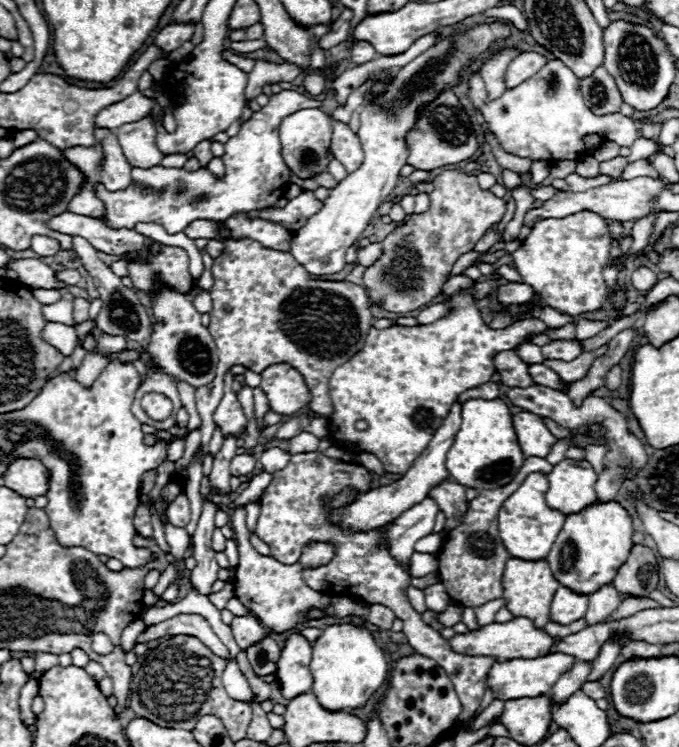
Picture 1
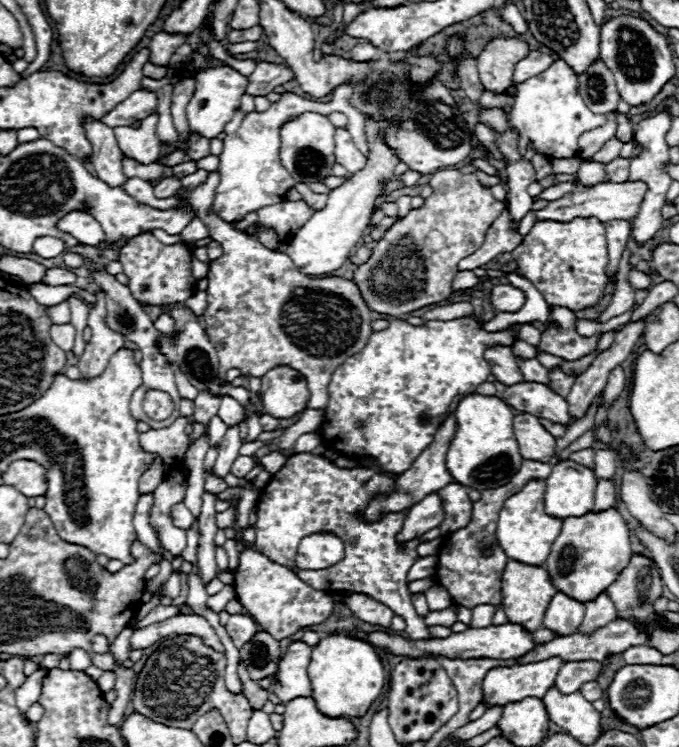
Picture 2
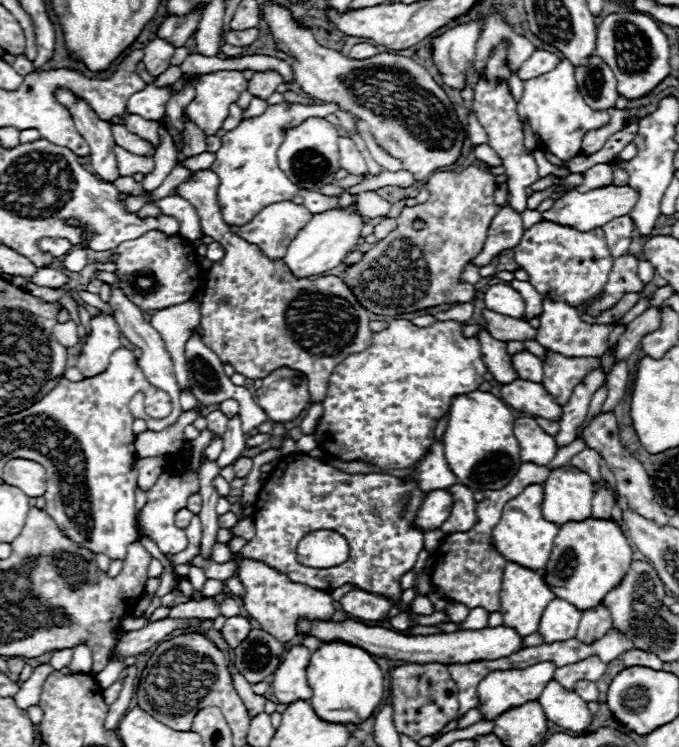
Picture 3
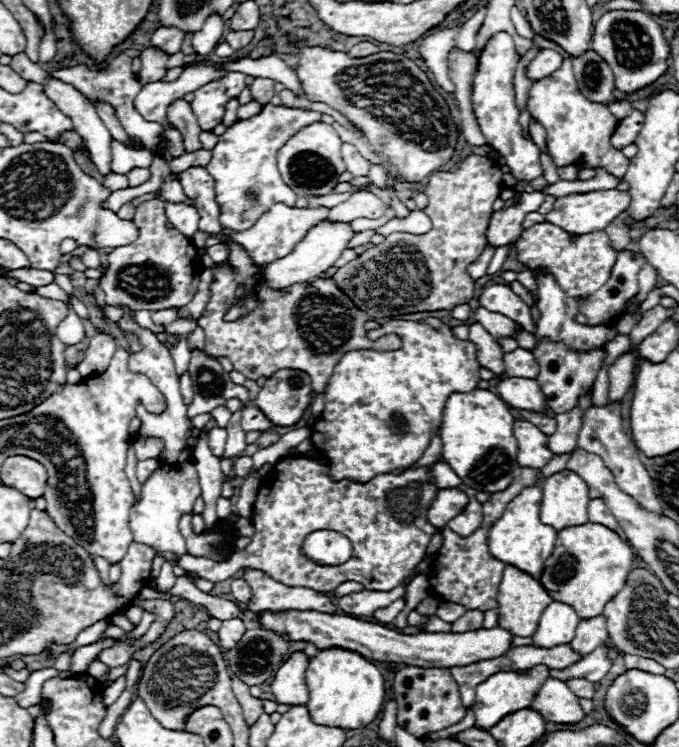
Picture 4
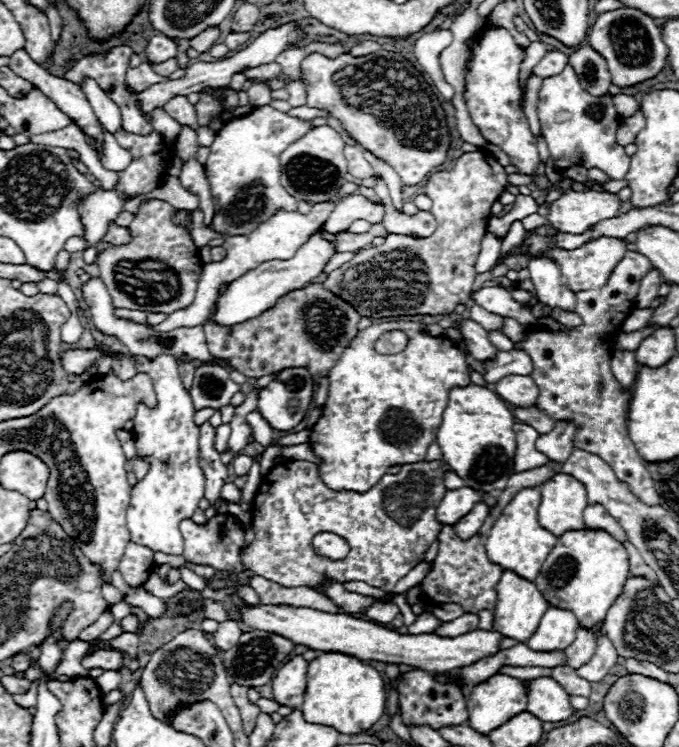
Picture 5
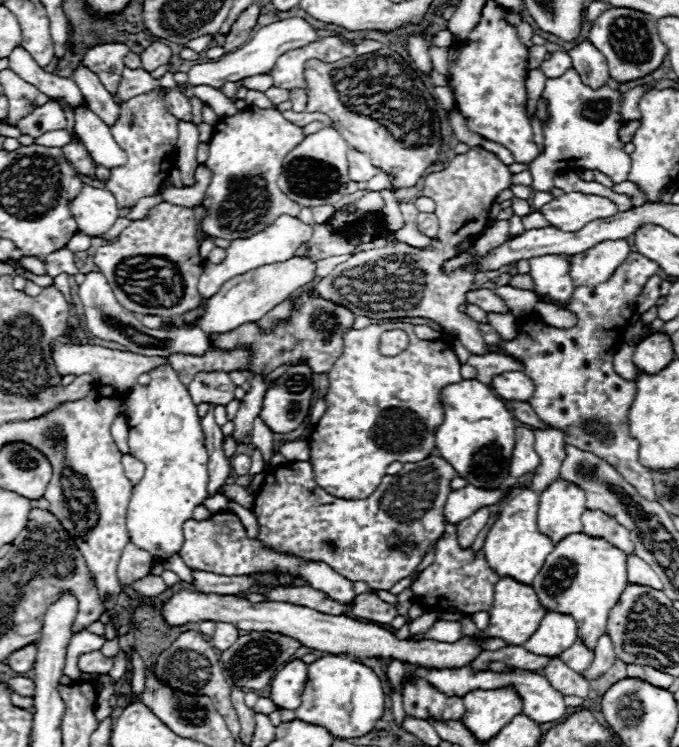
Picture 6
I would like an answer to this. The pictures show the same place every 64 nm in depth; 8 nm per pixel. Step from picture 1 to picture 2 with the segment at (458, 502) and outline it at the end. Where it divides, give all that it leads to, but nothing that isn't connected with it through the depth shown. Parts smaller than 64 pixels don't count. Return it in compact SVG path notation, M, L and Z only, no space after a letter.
M452 482L440 488L438 496L444 506L444 520L440 524L440 530L448 534L464 528L472 516L472 500L468 498L468 488Z

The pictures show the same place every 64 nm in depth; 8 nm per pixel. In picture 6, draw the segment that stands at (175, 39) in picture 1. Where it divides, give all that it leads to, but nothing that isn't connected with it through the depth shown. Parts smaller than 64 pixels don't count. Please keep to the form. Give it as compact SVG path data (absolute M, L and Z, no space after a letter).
M126 68L124 74L122 74L122 82L120 82L120 88L118 88L118 94L116 94L116 102L126 102L128 98L132 96L138 96L138 94L146 94L154 88L160 86L160 80L152 78L150 72L146 72L144 68L136 68L136 70L130 70Z

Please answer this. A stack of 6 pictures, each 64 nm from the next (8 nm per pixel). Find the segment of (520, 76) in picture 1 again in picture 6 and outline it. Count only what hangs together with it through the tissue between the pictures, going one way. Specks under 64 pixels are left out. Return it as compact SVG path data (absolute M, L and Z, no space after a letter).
M552 52L550 60L544 60L540 64L540 70L544 72L546 78L556 78L560 74L564 74L564 70L572 68L572 60L566 52Z

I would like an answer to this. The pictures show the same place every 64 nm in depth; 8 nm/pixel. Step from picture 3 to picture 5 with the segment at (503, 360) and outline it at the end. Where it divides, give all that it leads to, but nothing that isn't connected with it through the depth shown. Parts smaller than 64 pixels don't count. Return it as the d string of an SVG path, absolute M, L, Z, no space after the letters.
M464 320L462 324L456 324L462 328L462 334L464 334L464 344L468 346L470 354L480 360L480 362L486 362L488 358L494 360L498 350L490 344L488 340L488 332L478 324L478 322L472 322L472 320Z

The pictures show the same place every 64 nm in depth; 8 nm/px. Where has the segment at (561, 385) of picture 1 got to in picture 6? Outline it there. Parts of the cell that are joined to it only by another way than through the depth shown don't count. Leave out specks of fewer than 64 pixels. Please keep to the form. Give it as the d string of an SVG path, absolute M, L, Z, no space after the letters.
M492 352L486 356L470 356L468 360L470 366L474 366L478 370L478 380L482 384L490 384L494 376L504 374L504 372L524 372L524 364L508 354L500 354L500 352Z

